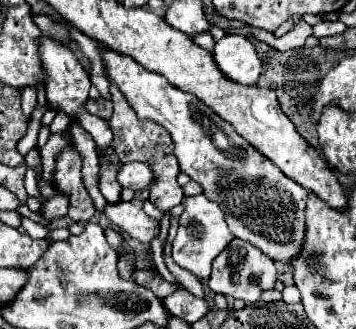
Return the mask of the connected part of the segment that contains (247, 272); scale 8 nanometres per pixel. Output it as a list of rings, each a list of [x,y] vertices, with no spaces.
[[[234,238],[234,242],[226,250],[222,250],[222,254],[218,254],[218,258],[214,260],[208,286],[216,294],[224,294],[224,296],[230,296],[230,298],[240,298],[246,304],[254,304],[254,302],[260,300],[260,294],[264,290],[274,288],[274,282],[276,282],[274,260],[268,258],[266,254],[262,254],[252,244],[248,244],[240,238]]]

